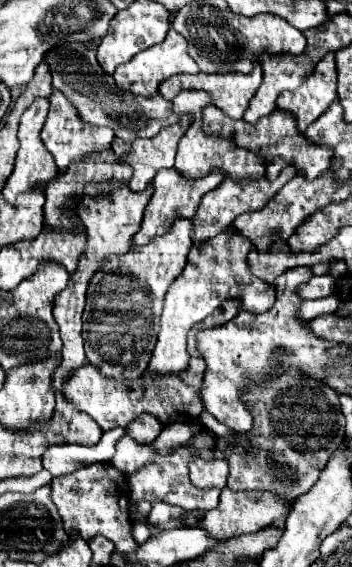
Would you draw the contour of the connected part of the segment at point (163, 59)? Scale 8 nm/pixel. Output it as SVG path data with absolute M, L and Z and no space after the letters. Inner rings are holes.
M174 28L168 32L166 40L162 44L156 44L152 48L148 48L146 52L138 52L138 56L134 56L134 60L128 60L126 64L120 64L116 68L116 72L112 74L118 88L122 90L130 90L132 94L142 94L142 96L152 96L158 92L158 84L174 74L198 74L200 68L198 64L190 58L188 54L188 42L184 36L180 36Z

